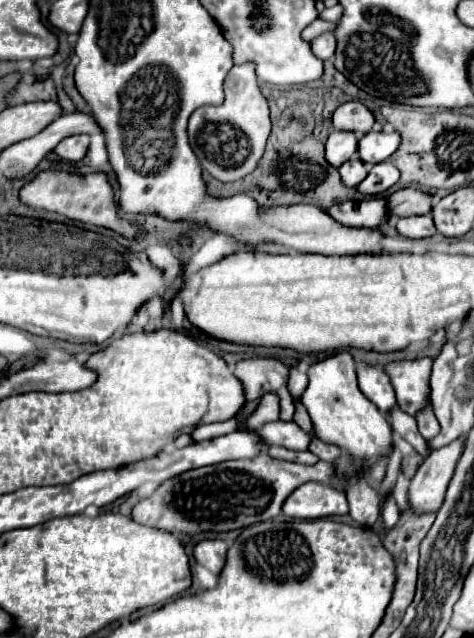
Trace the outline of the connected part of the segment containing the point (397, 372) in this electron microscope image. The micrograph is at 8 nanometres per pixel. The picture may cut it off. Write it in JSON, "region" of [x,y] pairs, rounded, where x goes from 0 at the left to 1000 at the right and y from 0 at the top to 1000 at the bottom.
{"region":[[[897,560],[876,566],[833,566],[808,575],[825,591],[842,638],[863,650],[880,650],[884,641],[905,629],[909,569],[914,566]]]}

